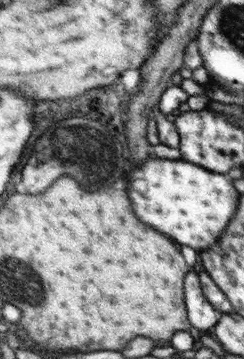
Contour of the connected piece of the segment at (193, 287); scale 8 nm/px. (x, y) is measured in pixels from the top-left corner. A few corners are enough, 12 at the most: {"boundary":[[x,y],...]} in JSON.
{"boundary":[[197,269],[185,281],[189,323],[199,331],[215,327],[221,313],[203,297]]}

